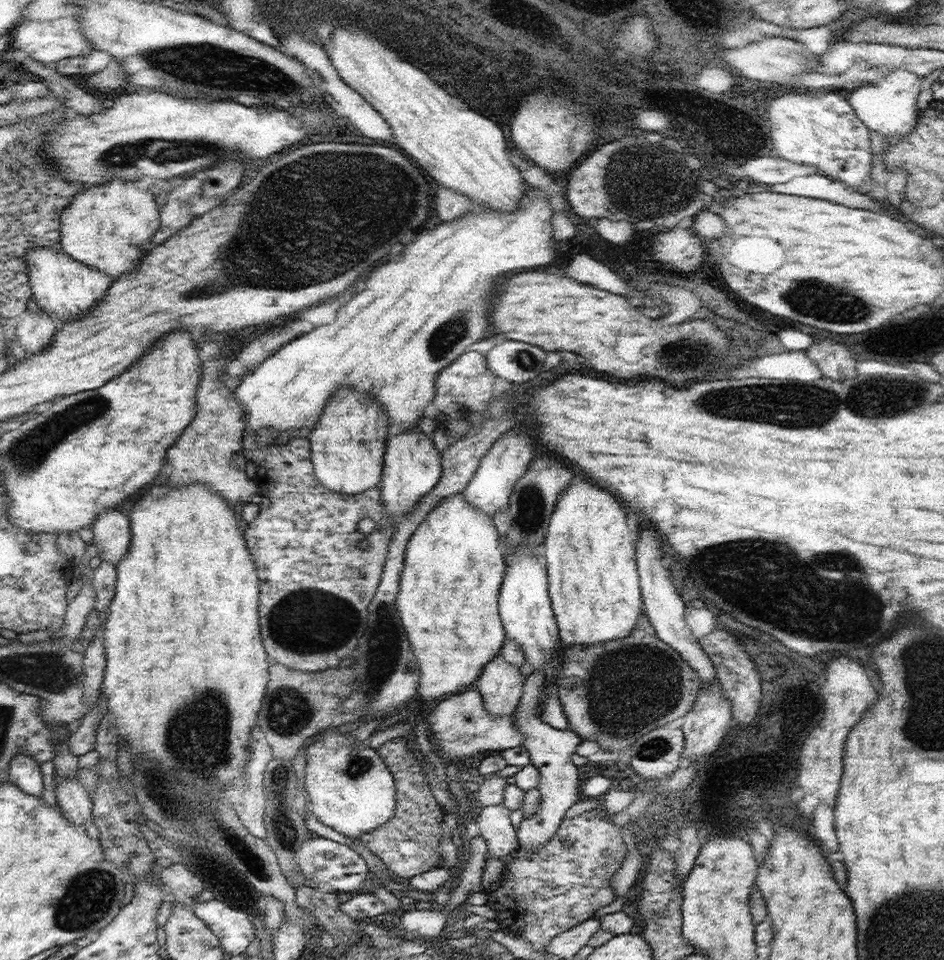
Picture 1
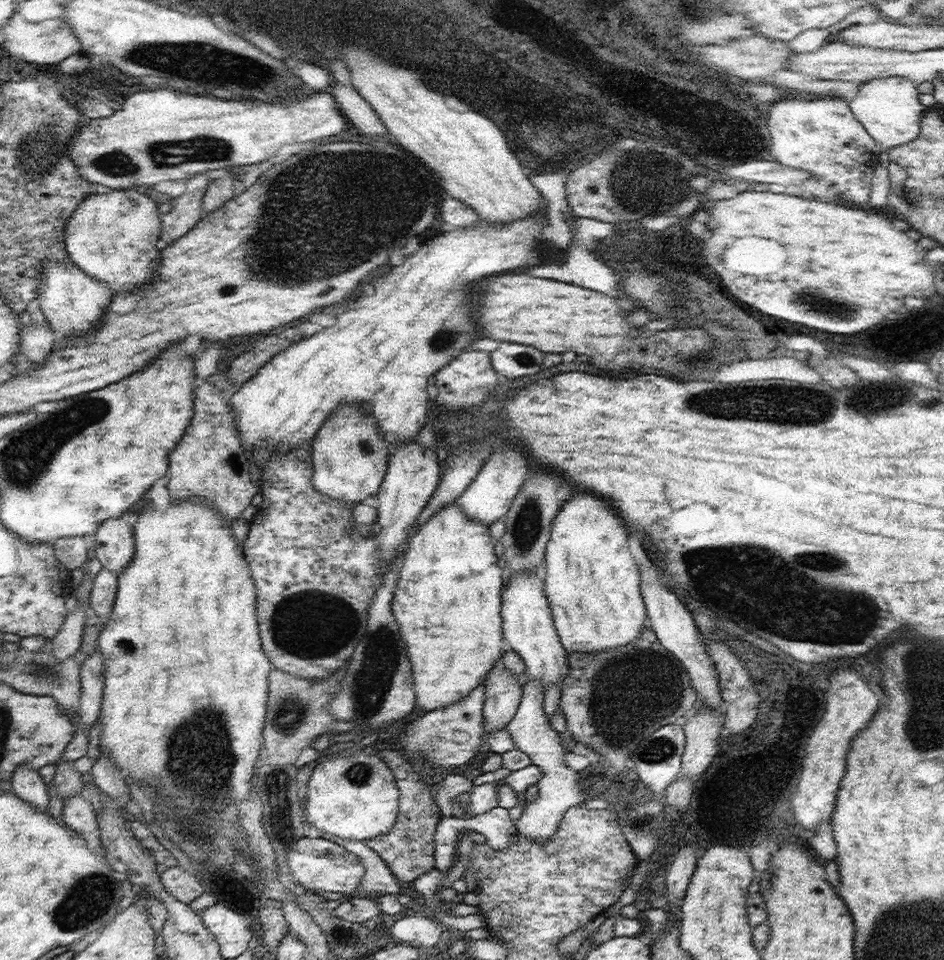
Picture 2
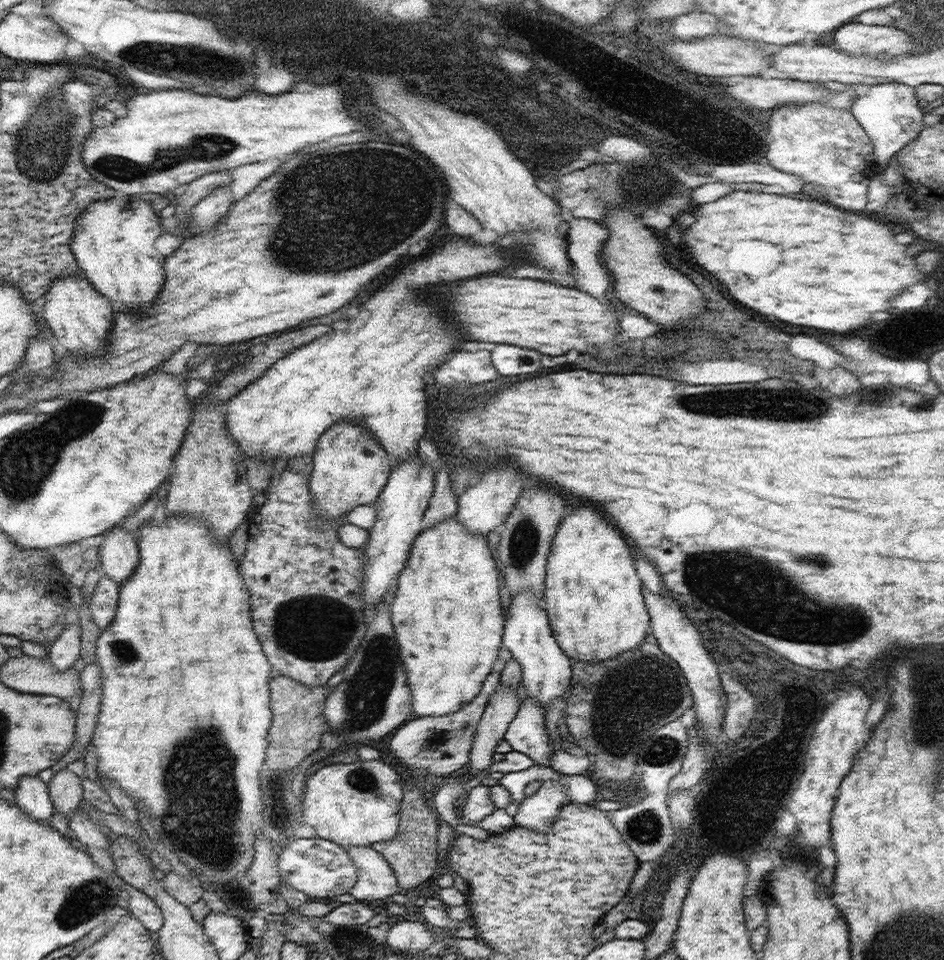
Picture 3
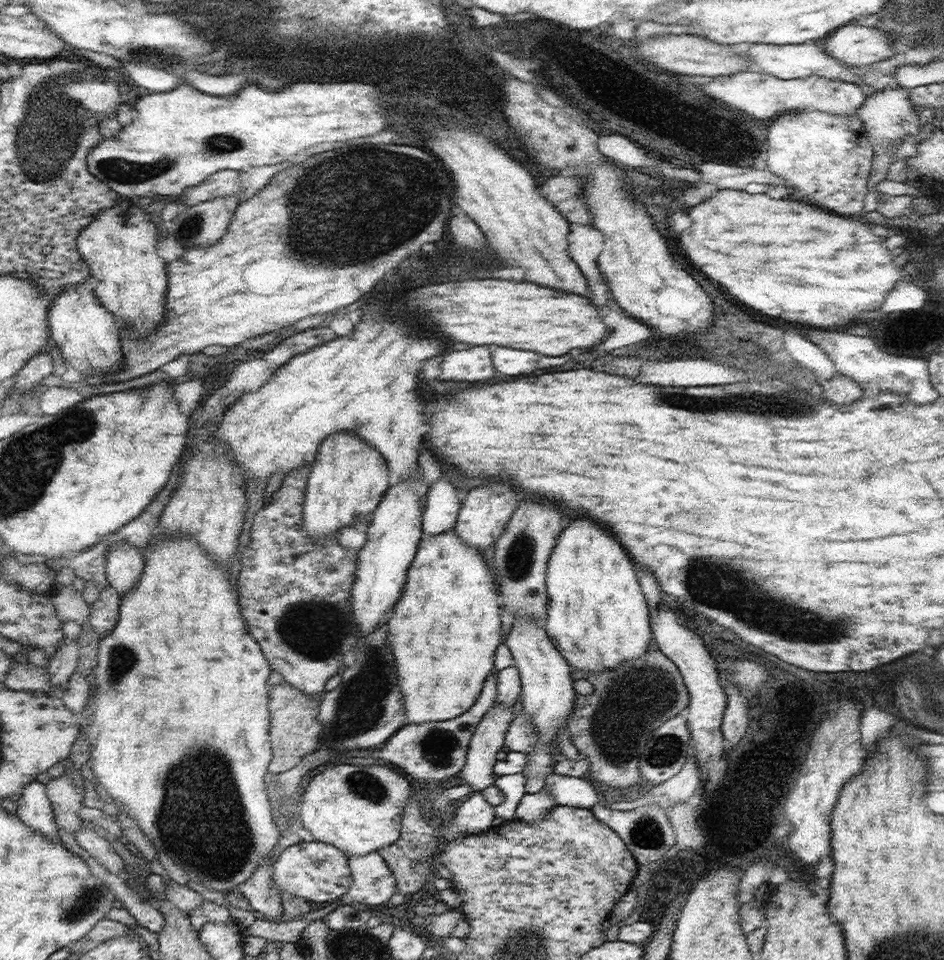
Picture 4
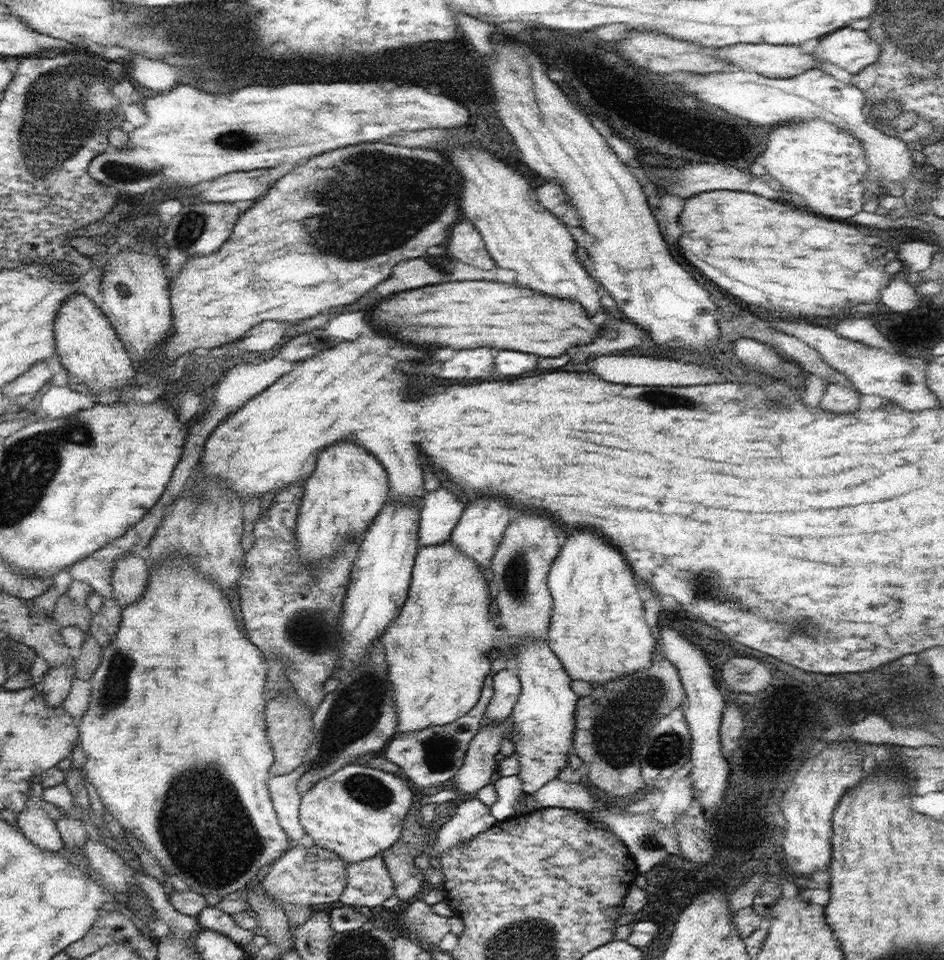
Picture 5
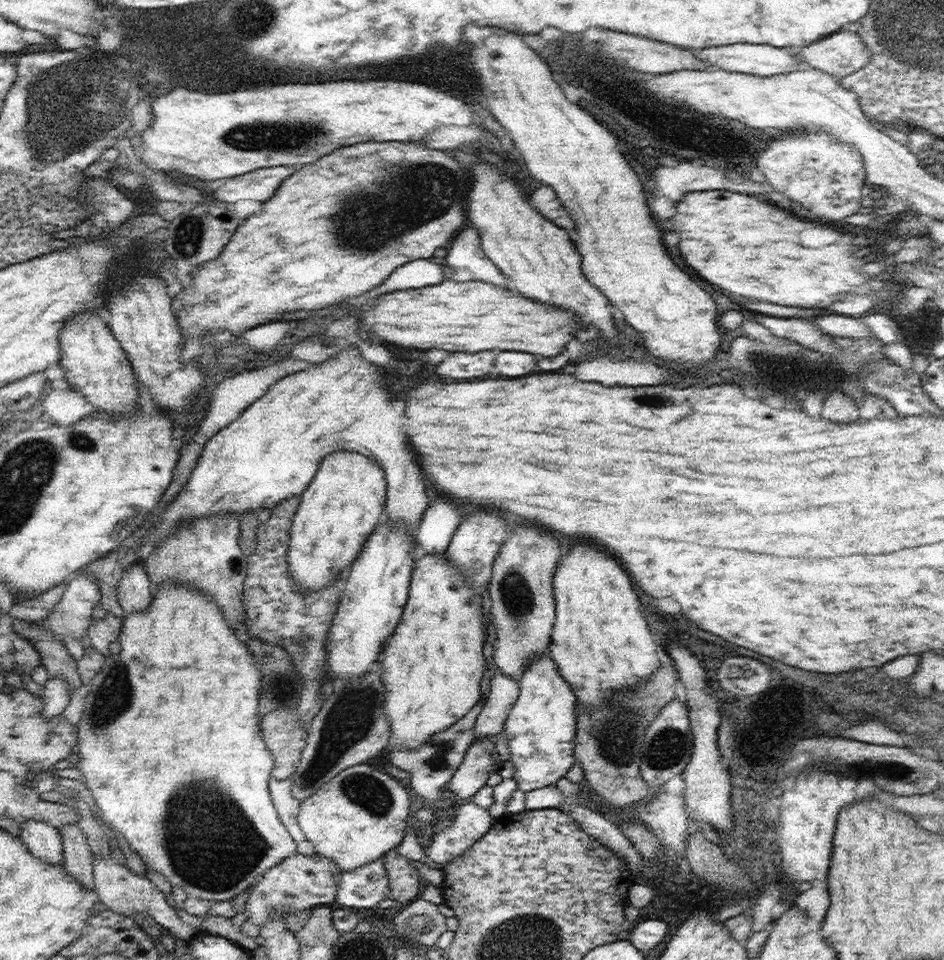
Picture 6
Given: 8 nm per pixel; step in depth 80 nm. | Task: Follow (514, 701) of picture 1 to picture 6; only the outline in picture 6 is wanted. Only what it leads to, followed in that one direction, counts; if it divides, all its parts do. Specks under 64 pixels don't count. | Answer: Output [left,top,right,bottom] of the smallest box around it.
[448,736,497,799]

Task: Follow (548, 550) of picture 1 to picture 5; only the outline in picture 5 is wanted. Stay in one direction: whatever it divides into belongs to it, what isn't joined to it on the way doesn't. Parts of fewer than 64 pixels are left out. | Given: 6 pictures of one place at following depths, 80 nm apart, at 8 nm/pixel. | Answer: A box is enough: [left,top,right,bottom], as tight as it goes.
[546,530,656,686]

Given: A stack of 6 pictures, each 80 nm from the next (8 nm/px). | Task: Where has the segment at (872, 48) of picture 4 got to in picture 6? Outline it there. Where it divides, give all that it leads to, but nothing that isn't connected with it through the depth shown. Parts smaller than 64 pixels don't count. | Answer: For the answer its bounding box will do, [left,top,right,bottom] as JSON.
[797,32,870,76]

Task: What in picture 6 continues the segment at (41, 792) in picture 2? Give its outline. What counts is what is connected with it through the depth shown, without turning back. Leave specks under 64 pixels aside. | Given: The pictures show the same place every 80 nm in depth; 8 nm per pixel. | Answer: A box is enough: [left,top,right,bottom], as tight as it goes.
[20,818,63,864]

